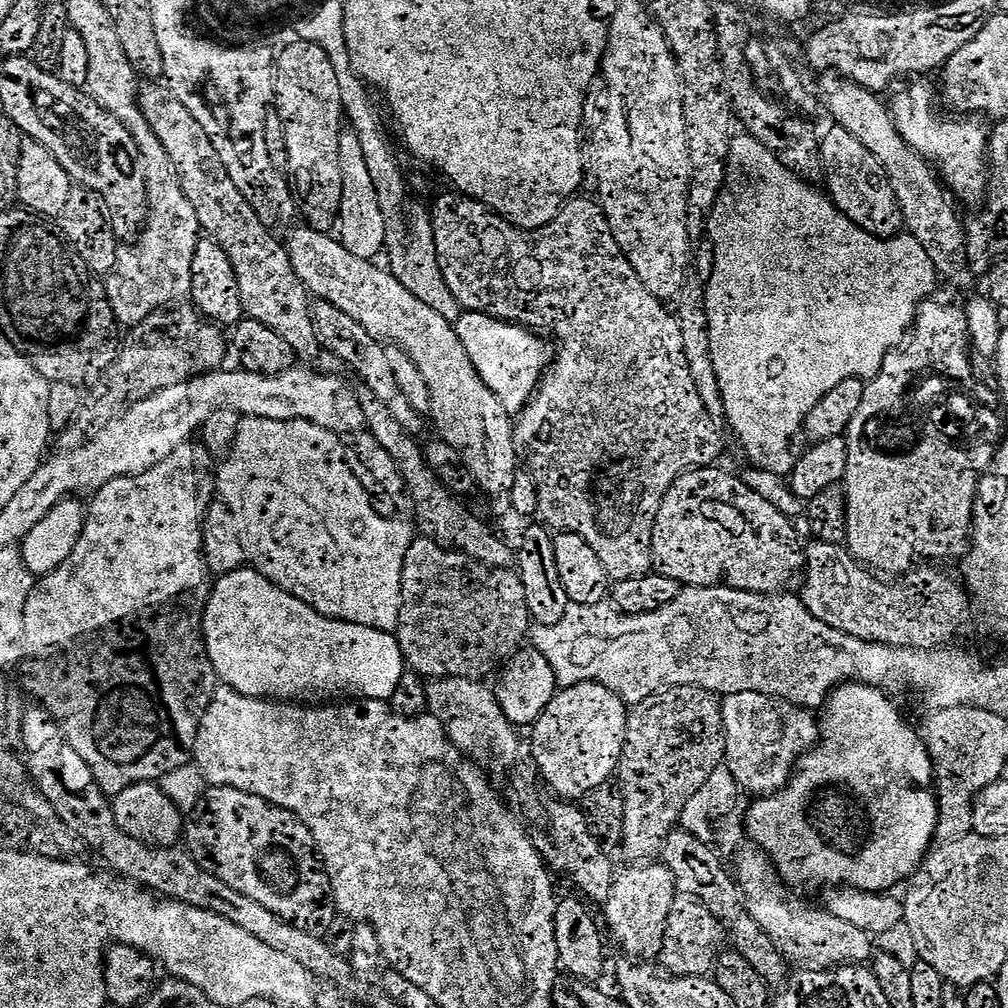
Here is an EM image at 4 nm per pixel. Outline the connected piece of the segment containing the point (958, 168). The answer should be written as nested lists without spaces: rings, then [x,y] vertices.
[[[924,82],[909,83],[912,85],[905,92],[898,93],[890,100],[892,117],[902,138],[906,138],[910,147],[935,167],[948,191],[961,205],[983,205],[984,195],[988,193],[989,121],[975,114],[945,114],[938,107],[937,89],[933,85],[931,88],[928,84],[920,83]]]

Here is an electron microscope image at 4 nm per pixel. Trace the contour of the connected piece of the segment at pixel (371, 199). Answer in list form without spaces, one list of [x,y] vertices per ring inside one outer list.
[[[349,124],[341,128],[339,134],[340,168],[343,175],[342,204],[337,221],[337,233],[340,243],[346,246],[350,254],[355,254],[363,260],[377,259],[387,245],[388,227],[385,224],[385,215],[378,199],[378,190],[374,187],[374,178],[367,169],[366,154],[363,153],[362,141],[358,130]]]

